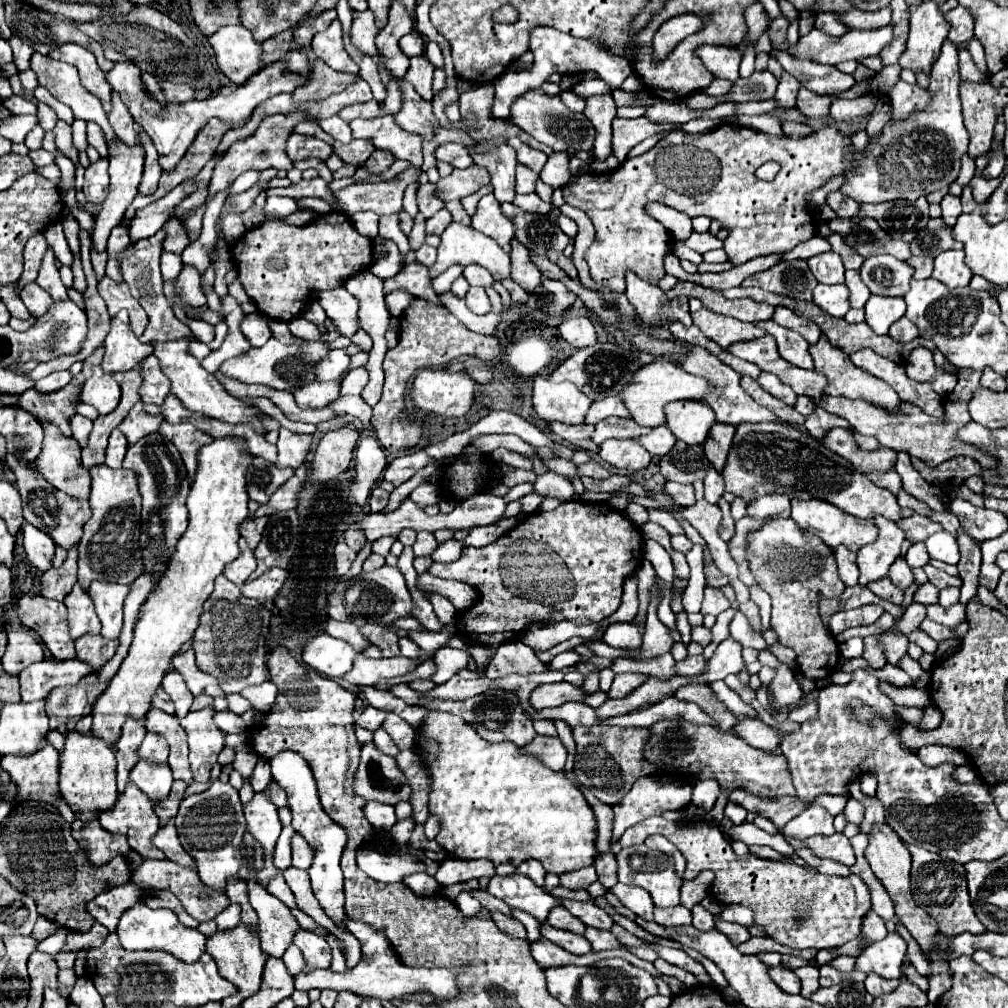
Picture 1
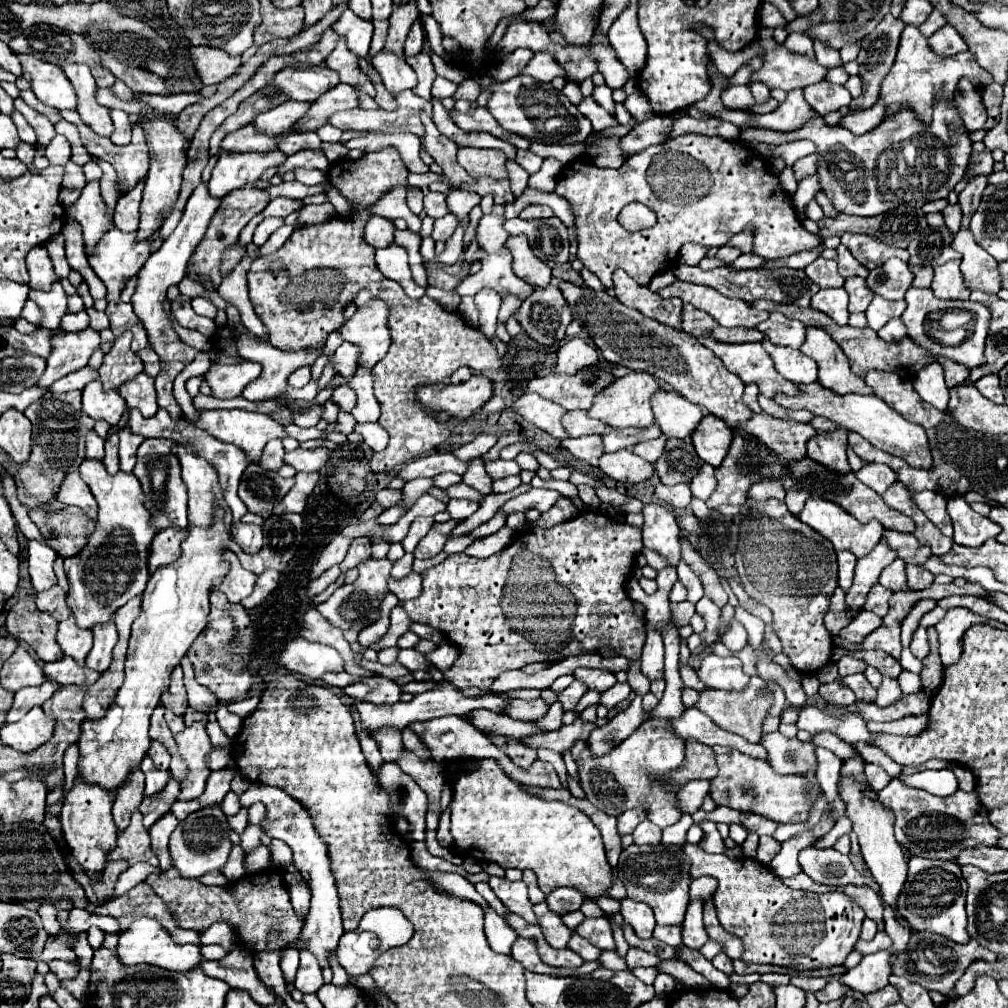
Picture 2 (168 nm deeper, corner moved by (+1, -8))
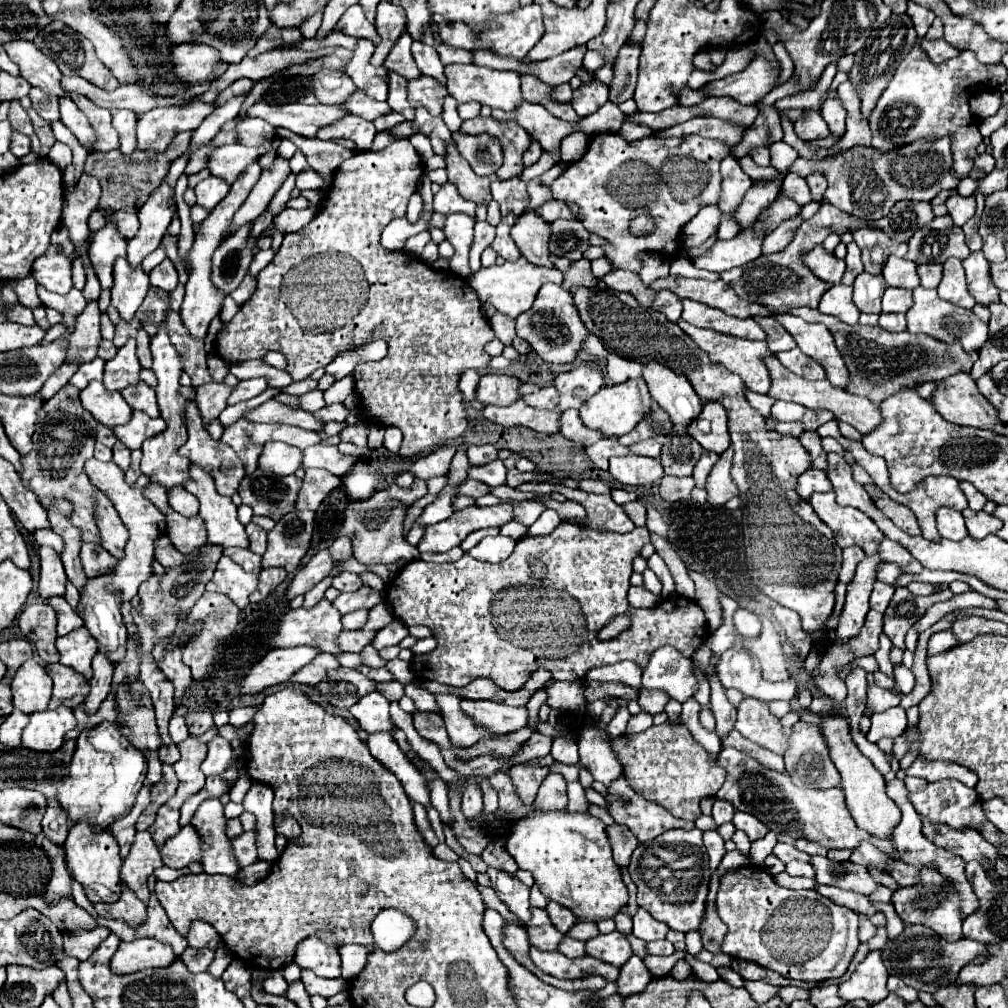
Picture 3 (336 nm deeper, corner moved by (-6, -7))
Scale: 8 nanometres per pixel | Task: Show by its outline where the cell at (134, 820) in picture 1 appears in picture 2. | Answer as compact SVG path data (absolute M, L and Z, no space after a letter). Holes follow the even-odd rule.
M135 811L135 815L131 817L131 825L127 827L127 831L123 831L117 837L117 847L111 851L111 855L107 855L109 861L127 861L129 865L137 863L137 861L145 861L153 867L157 867L157 857L151 851L151 839L147 829L143 827L143 819L139 815L139 811Z

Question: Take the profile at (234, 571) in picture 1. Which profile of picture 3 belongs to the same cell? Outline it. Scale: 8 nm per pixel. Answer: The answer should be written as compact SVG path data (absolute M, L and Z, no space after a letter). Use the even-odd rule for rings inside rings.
M222 556L212 580L206 584L208 592L222 592L230 600L236 602L238 608L248 606L248 596L258 586L258 574L246 572L240 564L232 562L232 558Z

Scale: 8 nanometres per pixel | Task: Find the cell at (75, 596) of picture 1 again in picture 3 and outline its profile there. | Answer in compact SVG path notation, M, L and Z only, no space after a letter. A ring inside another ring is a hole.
M82 626L66 636L56 640L56 648L60 652L60 664L74 668L88 680L92 678L92 658L98 652L98 642L90 632Z

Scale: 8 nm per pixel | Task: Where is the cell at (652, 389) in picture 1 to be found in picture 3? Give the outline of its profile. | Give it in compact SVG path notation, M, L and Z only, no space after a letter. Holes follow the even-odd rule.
M636 378L636 380L626 380L622 384L600 388L594 396L590 396L582 404L580 418L586 426L600 430L604 436L622 436L630 432L646 416L646 410L652 410L652 398L646 382L642 378Z

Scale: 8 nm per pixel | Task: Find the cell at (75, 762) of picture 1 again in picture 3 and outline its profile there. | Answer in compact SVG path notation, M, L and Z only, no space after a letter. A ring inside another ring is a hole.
M76 822L68 830L64 850L66 850L66 864L68 864L70 876L84 886L84 892L92 904L116 902L120 898L120 892L122 892L122 880L120 880L122 858L118 854L118 844L114 842L114 836L110 834L108 828L102 832L96 832L96 830L90 830L90 826L86 826L86 822Z

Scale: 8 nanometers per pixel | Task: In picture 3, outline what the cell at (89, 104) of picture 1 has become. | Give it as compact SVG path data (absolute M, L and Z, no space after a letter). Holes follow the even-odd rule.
M8 42L4 44L8 56L12 62L20 66L20 76L26 78L32 86L38 86L46 94L52 96L66 96L66 90L62 88L62 72L58 66L46 58L32 42Z

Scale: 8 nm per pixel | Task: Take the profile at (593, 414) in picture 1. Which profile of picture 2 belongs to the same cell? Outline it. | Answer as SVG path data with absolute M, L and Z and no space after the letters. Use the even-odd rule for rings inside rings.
M567 411L563 415L563 427L569 433L569 437L583 437L583 435L603 435L607 431L605 423L599 423L599 419L591 419L585 411Z

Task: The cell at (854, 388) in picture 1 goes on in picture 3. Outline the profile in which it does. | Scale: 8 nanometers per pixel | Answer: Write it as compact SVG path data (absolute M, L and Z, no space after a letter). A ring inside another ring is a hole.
M778 314L776 318L794 336L800 350L826 370L826 378L832 386L846 388L850 384L850 372L846 370L844 358L824 324L808 324L806 320L792 314Z

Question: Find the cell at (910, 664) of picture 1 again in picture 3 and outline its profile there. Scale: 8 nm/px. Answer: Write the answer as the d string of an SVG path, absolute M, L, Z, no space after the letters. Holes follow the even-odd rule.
M898 586L894 592L894 598L890 606L884 612L884 634L892 640L894 646L906 648L904 646L904 636L906 632L922 618L922 614L936 602L952 598L952 590L944 588L940 592L934 592L930 596L914 596L908 588Z

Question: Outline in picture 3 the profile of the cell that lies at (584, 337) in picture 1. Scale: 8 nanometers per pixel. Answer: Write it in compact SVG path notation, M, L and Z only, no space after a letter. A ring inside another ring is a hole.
M598 360L578 362L576 368L560 372L554 378L554 386L560 392L560 404L556 410L564 412L568 408L580 408L590 396L594 396L604 386L604 374Z

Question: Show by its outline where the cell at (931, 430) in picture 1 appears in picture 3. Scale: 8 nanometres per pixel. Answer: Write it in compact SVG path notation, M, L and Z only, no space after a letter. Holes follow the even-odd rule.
M766 358L766 366L770 370L770 378L772 378L772 388L768 392L768 396L776 398L776 400L788 400L788 402L796 402L802 404L806 408L824 408L830 410L836 420L848 422L852 424L860 434L870 434L876 426L880 426L882 422L882 410L876 402L870 402L868 398L862 396L852 396L848 390L844 388L834 388L826 378L824 380L816 380L816 382L808 382L800 376L796 376L794 372L790 372L788 368L784 368L776 358Z

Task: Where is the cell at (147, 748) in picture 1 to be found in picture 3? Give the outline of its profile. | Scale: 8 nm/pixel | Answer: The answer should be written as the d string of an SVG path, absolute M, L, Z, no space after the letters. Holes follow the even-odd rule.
M162 744L160 750L158 750L158 754L160 754L160 760L162 760L164 764L174 764L174 762L180 758L180 752L178 752L176 744L170 744L170 746Z

